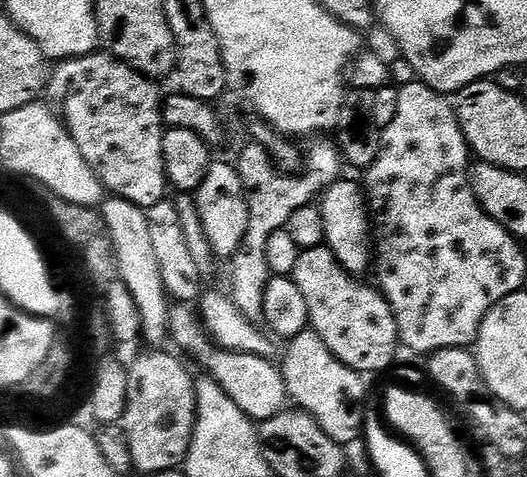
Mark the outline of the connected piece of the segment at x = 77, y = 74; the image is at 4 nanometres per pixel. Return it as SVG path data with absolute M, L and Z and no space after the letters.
M93 52L81 58L70 58L57 66L60 67L53 74L51 71L46 82L47 101L58 112L65 130L74 144L78 144L82 160L90 164L105 191L141 208L151 208L165 201L167 194L164 193L169 193L170 183L166 164L162 160L162 140L166 127L162 113L162 93L156 87L159 85L107 52Z

